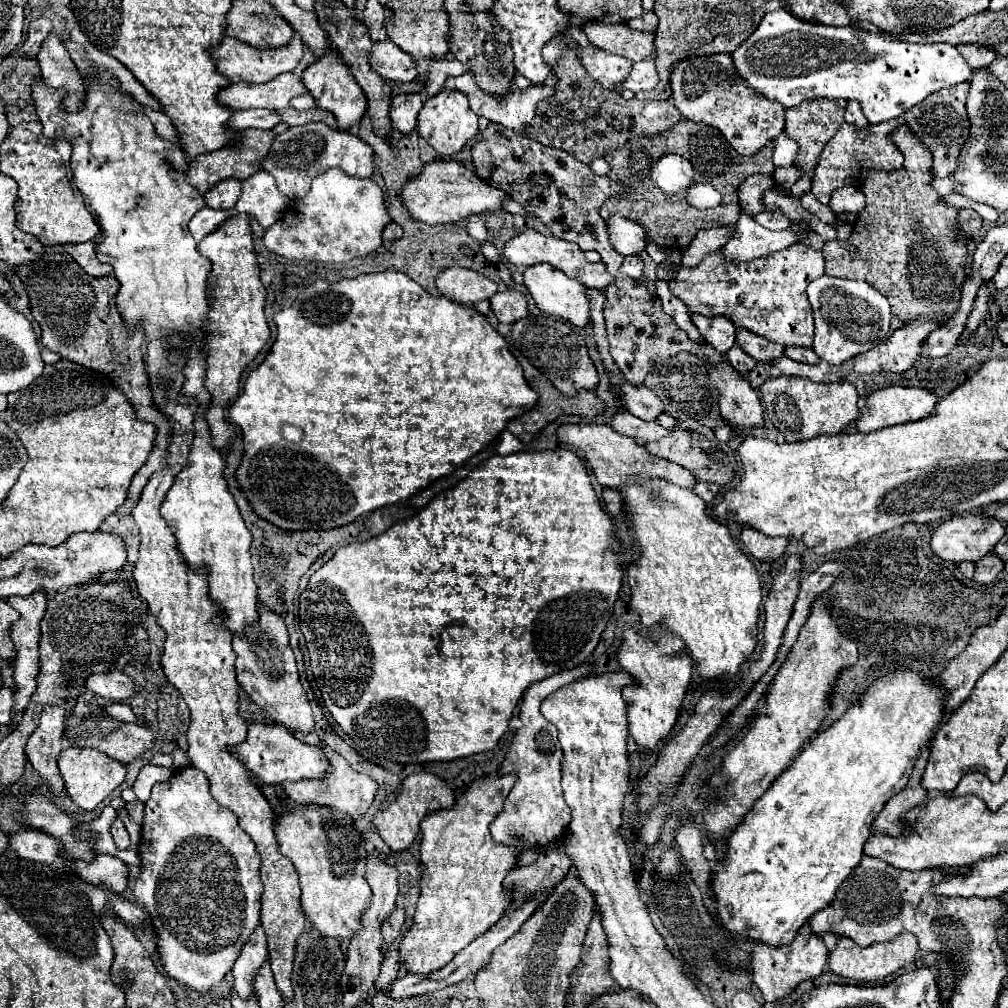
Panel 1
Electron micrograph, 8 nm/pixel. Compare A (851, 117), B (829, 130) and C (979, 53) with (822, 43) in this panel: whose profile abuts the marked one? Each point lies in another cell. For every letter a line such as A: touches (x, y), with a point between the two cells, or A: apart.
A: touches (861, 109)
B: touches (817, 98)
C: touches (964, 57)

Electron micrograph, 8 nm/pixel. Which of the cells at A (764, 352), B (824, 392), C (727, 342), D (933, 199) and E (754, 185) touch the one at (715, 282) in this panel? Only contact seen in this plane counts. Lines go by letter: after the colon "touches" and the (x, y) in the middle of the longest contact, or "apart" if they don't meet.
A: touches (761, 336)
B: apart
C: touches (717, 316)
D: touches (824, 261)
E: apart

